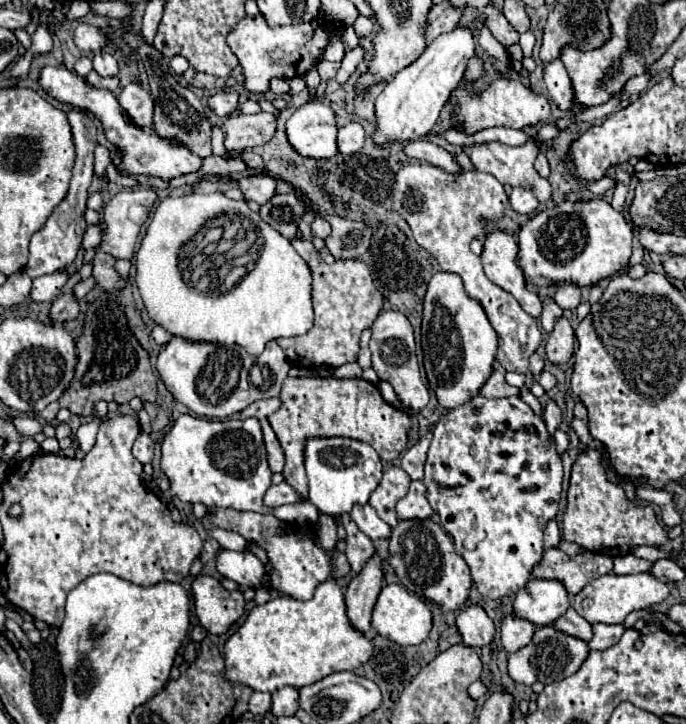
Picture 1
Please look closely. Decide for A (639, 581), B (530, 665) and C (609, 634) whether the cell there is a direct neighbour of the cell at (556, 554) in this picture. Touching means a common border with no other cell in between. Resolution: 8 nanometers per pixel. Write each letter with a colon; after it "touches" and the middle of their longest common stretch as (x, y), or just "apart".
A: touches (590, 582)
B: apart
C: apart

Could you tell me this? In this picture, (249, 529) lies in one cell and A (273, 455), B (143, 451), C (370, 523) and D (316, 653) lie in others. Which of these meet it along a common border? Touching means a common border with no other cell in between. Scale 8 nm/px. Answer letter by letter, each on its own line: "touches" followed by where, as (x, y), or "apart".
A: apart
B: apart
C: apart
D: touches (300, 599)

